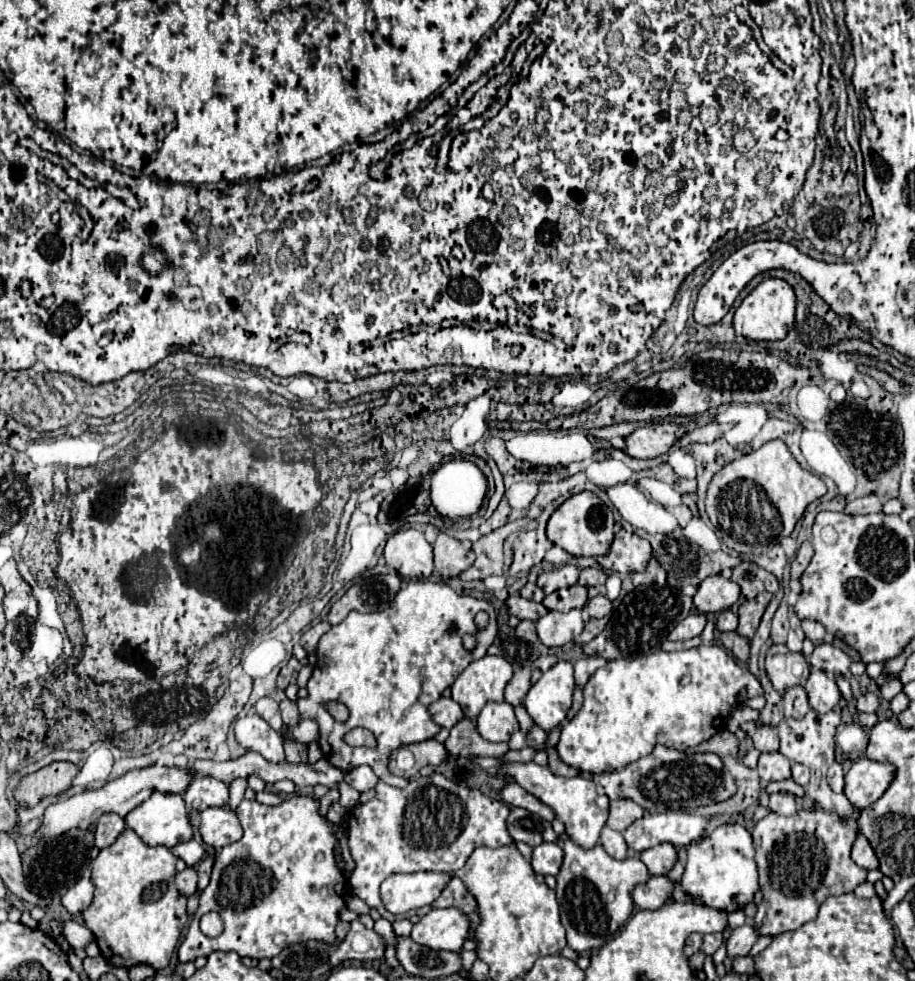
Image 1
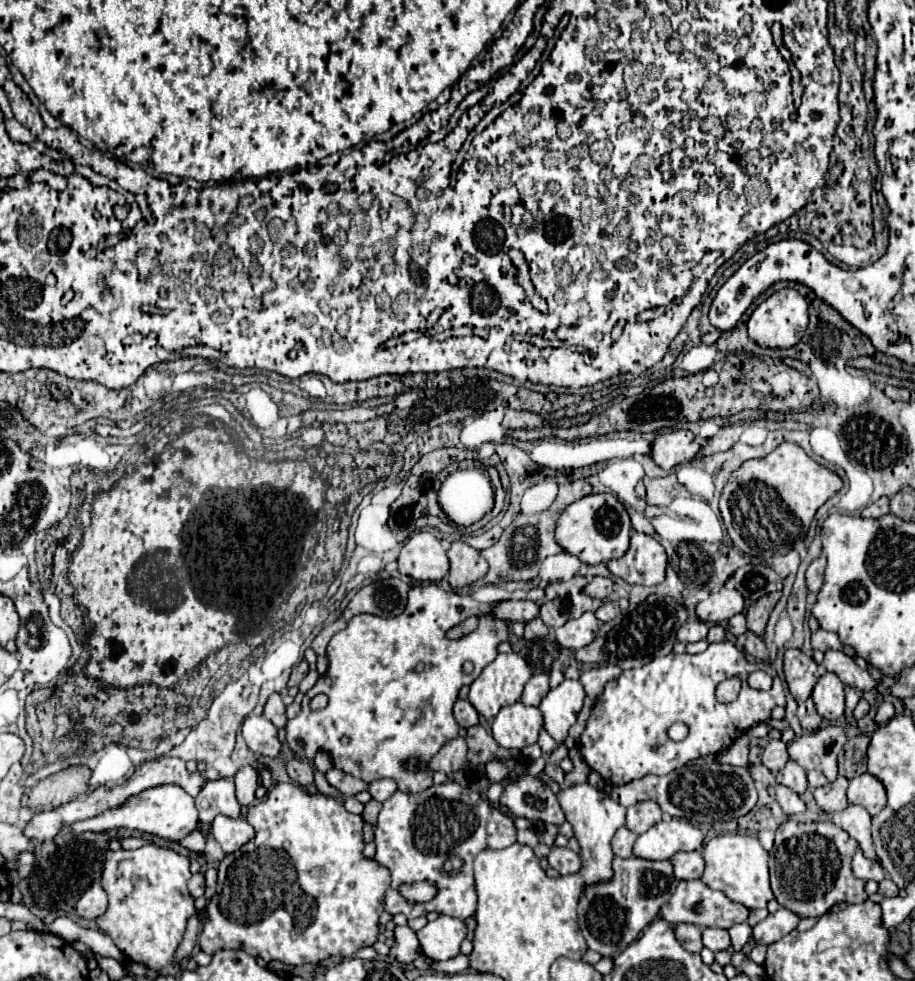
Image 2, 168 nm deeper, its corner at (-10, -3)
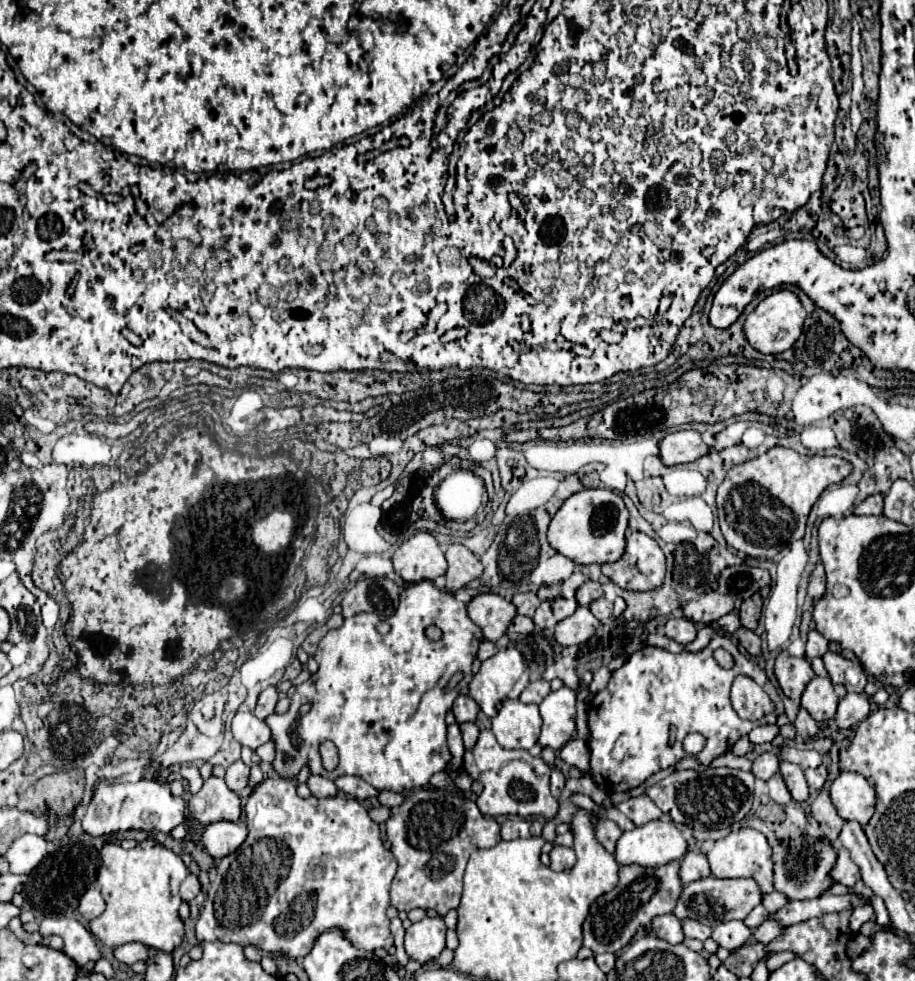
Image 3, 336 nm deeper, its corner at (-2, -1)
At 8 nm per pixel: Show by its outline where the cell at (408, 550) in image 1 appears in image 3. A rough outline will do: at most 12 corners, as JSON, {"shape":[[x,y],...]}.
{"shape":[[418,532],[392,556],[404,582],[434,580],[446,558],[430,532]]}

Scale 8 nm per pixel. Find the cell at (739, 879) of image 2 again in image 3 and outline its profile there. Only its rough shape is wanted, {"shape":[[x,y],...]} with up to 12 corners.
{"shape":[[742,828],[706,854],[714,878],[752,878],[772,886],[766,836]]}

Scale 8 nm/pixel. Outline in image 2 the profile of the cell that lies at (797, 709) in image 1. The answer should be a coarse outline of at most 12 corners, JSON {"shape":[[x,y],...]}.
{"shape":[[812,698],[798,706],[798,720],[804,730],[818,730],[818,716]]}

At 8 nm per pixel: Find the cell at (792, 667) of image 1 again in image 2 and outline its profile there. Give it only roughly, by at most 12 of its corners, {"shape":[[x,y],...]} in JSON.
{"shape":[[786,650],[784,676],[798,704],[820,678],[802,650]]}

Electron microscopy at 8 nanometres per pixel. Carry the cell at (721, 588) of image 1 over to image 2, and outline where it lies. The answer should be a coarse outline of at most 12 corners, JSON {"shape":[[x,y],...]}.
{"shape":[[720,588],[696,606],[702,622],[730,620],[744,608],[734,588]]}

